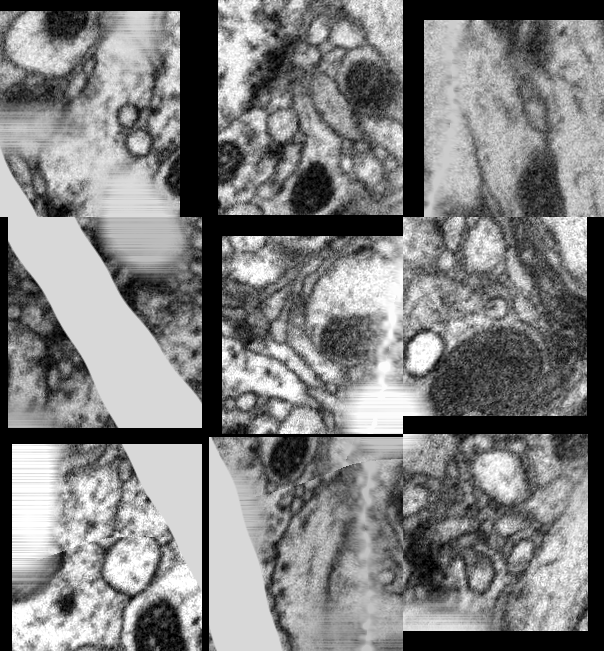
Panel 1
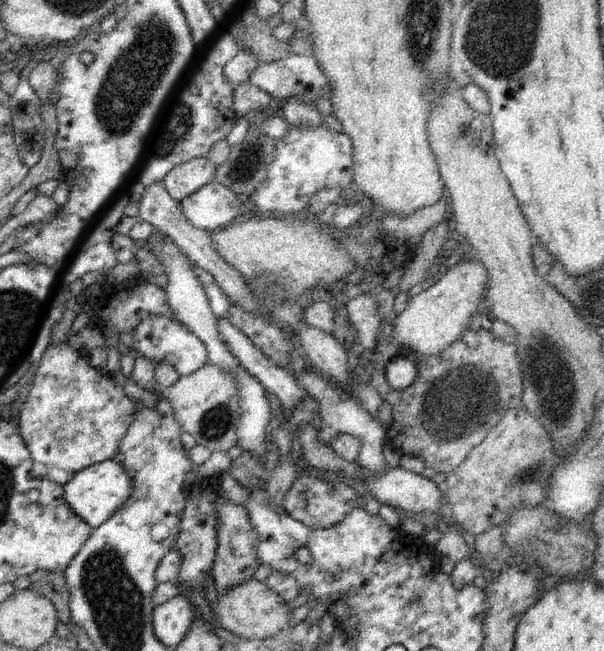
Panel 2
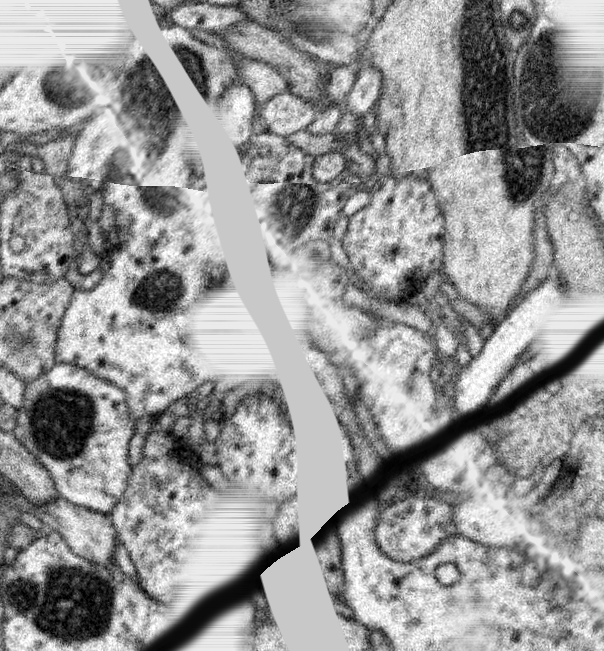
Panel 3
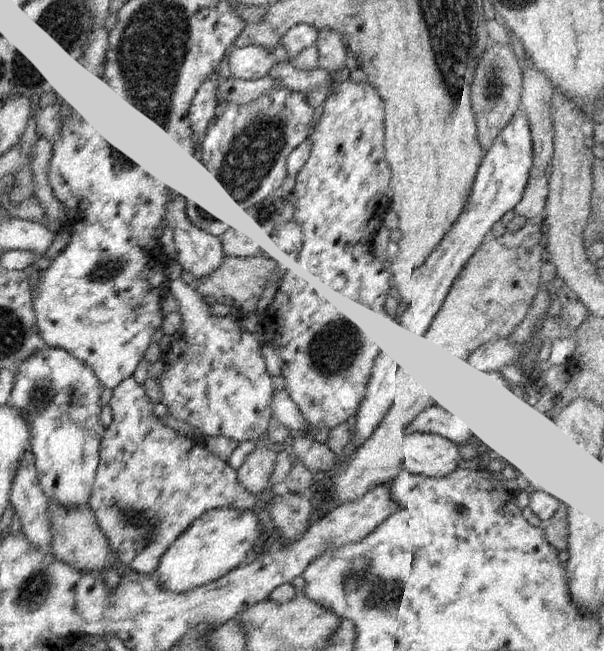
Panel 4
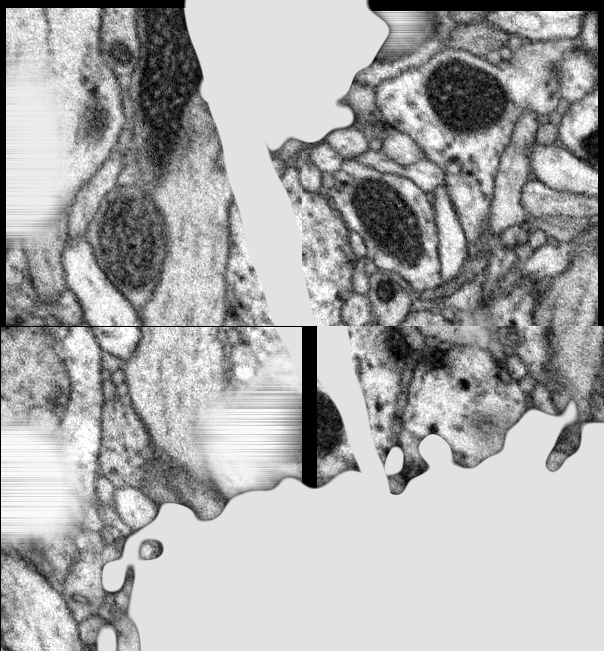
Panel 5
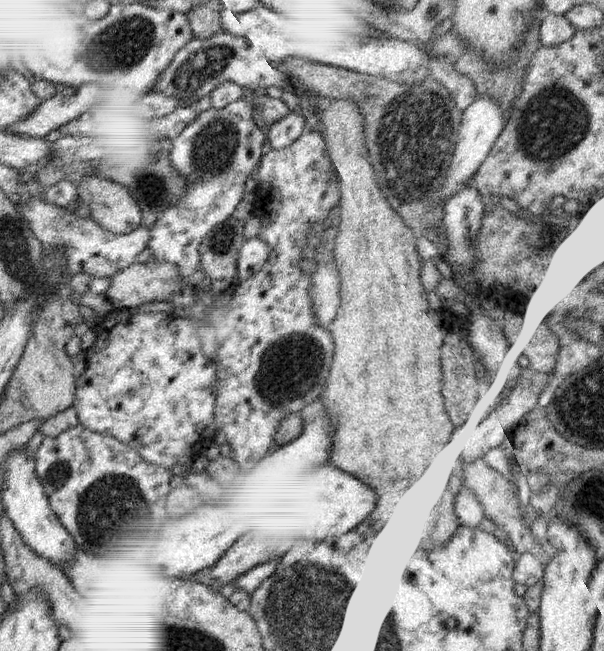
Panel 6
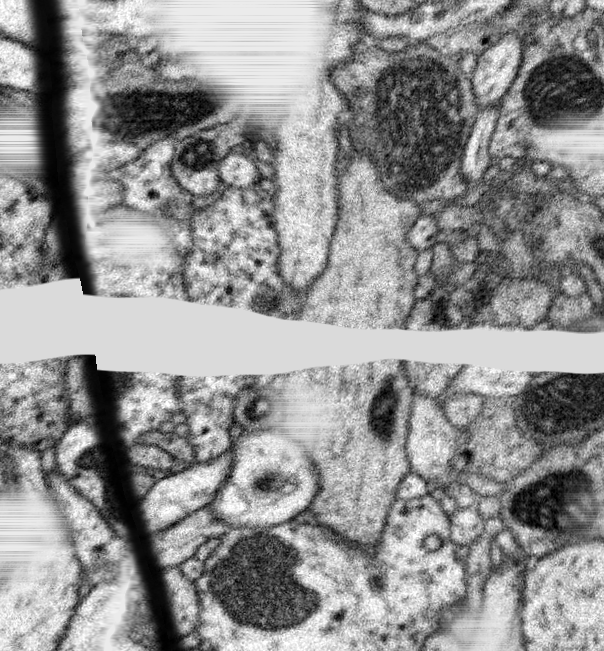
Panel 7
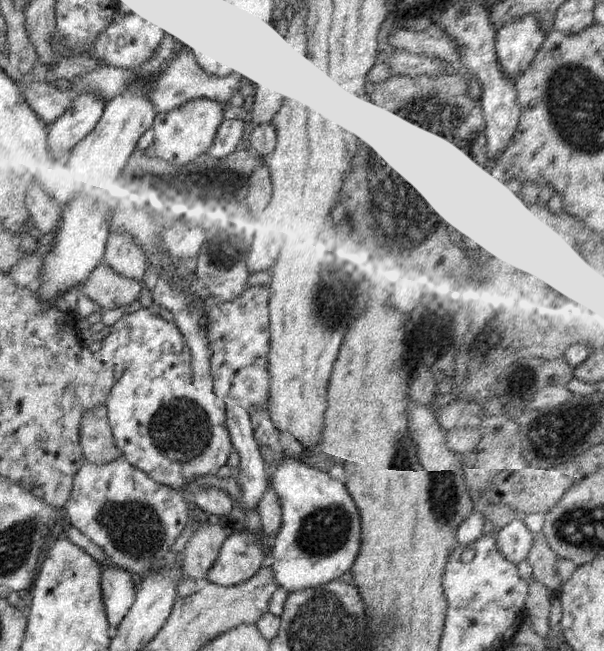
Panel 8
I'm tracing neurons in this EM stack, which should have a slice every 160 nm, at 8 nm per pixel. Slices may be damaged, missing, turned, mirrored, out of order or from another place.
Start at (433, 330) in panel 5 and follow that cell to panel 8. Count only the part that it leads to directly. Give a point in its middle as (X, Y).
(108, 290)

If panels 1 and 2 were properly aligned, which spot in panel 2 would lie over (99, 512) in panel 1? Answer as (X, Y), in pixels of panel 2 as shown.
(84, 434)

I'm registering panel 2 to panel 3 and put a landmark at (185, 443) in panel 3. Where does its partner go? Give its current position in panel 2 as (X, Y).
(83, 334)

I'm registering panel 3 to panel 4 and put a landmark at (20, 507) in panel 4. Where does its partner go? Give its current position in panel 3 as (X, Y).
(46, 522)

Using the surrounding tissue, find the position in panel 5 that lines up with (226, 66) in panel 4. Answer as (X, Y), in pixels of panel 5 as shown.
(408, 147)

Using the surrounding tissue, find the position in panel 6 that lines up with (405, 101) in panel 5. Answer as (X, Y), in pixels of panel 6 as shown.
(170, 49)

